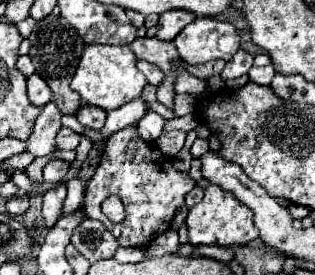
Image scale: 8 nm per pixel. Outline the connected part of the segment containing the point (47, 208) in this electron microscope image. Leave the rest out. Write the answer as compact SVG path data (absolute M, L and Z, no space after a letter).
M60 185L60 187L44 193L42 217L46 221L46 227L56 225L58 217L62 215L62 209L64 209L64 199L66 199L66 185Z

